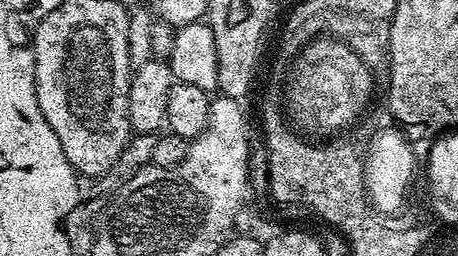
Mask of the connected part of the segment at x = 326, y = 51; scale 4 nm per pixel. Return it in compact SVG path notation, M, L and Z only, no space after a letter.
M322 35L309 42L292 62L287 73L289 79L289 99L287 95L287 109L293 112L293 117L298 130L306 129L309 133L329 133L336 134L336 129L341 129L344 125L349 125L365 109L365 104L369 101L369 96L375 90L375 78L365 64L359 59L359 55L350 45L344 41L334 39L329 35Z

